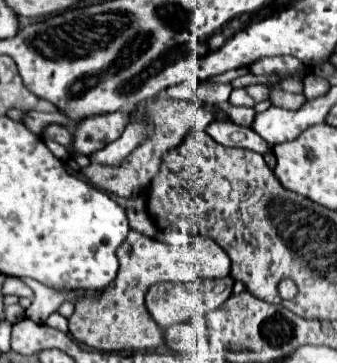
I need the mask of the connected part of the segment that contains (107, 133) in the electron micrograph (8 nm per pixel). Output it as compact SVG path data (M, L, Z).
M116 111L80 121L74 129L74 141L70 145L70 153L88 157L92 155L92 151L106 147L108 143L116 141L122 135L124 127L128 125L128 119L130 119L128 113Z

